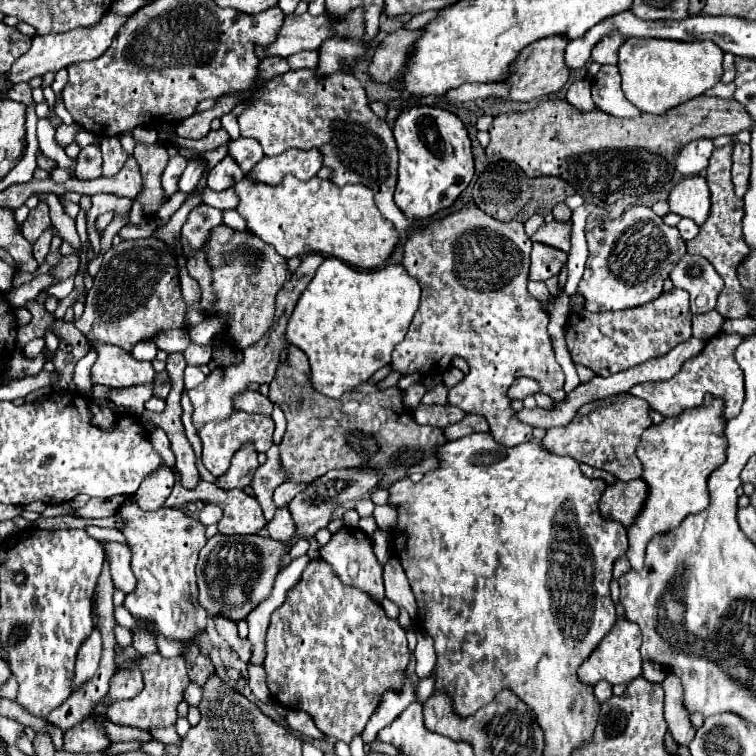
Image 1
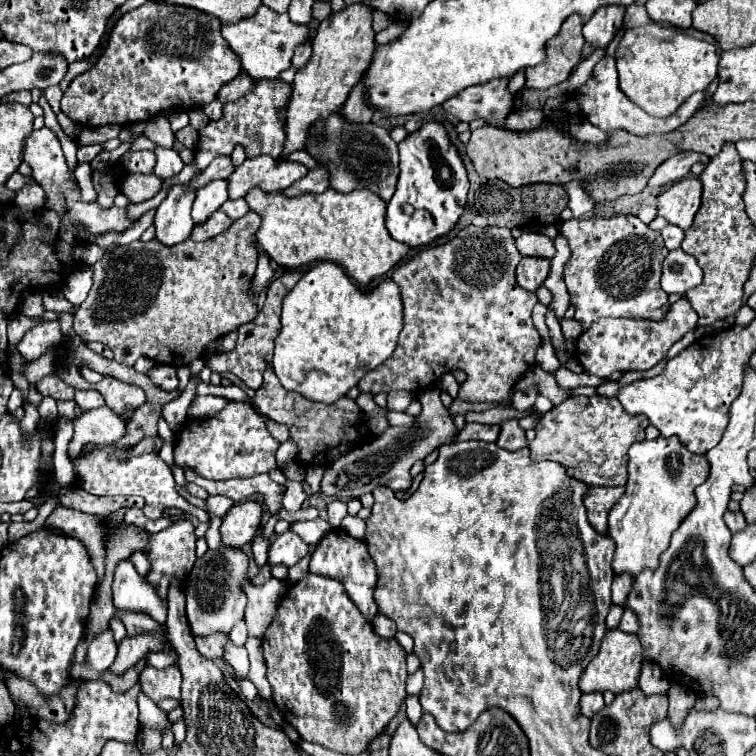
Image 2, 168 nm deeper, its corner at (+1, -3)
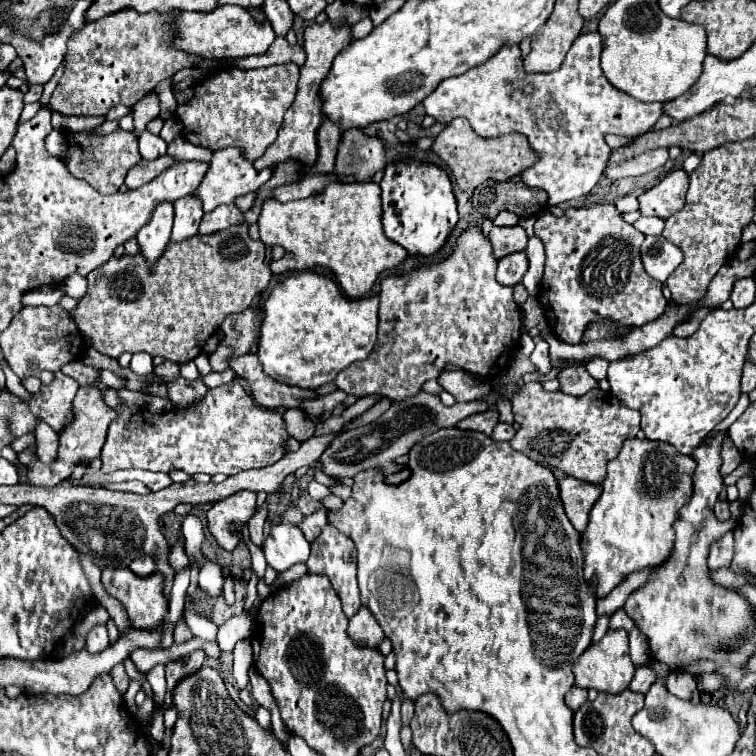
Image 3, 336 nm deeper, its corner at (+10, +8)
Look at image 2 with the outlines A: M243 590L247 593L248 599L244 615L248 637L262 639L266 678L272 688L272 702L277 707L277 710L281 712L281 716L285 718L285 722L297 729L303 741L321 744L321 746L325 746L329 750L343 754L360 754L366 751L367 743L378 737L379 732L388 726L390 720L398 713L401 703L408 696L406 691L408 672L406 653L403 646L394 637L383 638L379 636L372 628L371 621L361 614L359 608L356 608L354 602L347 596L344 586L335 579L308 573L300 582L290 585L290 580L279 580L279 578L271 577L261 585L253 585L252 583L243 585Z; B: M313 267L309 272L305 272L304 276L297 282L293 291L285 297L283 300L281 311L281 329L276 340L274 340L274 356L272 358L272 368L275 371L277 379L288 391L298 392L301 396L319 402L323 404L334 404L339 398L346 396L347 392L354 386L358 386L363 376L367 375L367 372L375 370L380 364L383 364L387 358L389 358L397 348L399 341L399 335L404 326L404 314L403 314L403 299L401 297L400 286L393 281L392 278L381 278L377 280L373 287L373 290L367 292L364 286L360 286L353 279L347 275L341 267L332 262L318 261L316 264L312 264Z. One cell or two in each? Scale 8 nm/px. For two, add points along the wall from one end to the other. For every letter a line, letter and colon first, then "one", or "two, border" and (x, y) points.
A: two, border (290, 585), (279, 601), (275, 609), (275, 615), (268, 624), (262, 638)
B: one

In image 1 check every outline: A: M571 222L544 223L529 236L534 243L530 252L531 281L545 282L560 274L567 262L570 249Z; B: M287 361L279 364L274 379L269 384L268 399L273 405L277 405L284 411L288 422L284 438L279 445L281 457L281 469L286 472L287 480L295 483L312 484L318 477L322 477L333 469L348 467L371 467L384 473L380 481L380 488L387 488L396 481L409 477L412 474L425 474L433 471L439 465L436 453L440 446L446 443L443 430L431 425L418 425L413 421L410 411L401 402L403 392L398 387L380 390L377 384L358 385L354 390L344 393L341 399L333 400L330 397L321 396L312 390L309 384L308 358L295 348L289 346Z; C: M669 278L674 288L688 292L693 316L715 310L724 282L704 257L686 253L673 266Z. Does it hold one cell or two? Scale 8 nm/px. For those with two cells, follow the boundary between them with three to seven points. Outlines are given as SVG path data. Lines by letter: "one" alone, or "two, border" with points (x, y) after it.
A: two, border (534, 243), (559, 248), (566, 254)
B: one
C: one

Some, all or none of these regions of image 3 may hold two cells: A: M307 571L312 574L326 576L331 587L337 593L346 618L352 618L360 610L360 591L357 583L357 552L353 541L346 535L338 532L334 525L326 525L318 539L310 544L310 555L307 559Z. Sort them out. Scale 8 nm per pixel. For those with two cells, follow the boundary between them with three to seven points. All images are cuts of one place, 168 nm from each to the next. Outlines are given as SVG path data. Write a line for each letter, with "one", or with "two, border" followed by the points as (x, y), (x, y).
A: one

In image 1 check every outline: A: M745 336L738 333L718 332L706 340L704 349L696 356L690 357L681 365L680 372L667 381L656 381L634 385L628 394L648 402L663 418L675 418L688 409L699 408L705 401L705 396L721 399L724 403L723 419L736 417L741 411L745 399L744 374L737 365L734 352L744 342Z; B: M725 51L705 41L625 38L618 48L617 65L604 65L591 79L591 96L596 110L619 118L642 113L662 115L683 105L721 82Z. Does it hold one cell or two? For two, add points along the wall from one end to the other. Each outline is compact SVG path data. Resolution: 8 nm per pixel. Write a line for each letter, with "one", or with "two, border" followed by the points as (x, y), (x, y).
A: one
B: two, border (617, 65), (621, 90), (642, 112)

